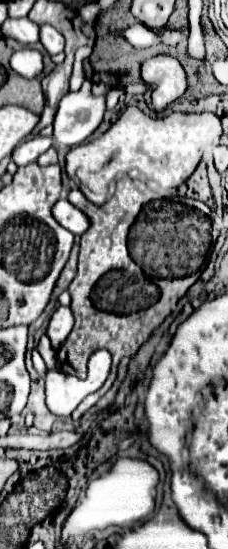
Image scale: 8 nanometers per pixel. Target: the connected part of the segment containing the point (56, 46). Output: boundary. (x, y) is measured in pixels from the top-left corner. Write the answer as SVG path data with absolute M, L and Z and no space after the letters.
M45 24L45 26L41 26L41 44L45 46L45 50L51 56L55 56L55 54L64 52L65 38L53 26Z

